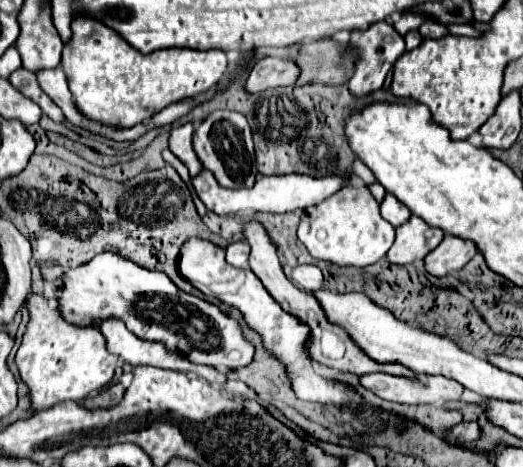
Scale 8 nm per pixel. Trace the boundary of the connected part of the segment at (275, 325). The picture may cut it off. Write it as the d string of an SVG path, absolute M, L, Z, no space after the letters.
M201 238L187 240L179 254L179 272L207 298L217 298L223 304L229 304L243 314L245 324L263 338L265 350L285 366L285 374L299 400L317 402L321 406L333 406L339 410L349 410L371 432L383 432L387 428L389 422L385 420L385 412L377 406L369 406L361 396L357 396L353 386L339 380L323 378L321 374L315 372L313 360L309 358L307 352L307 342L311 340L309 326L299 318L295 318L293 314L285 312L281 306L277 306L277 302L267 294L259 278L249 268L233 268L231 264L227 264L223 248Z

